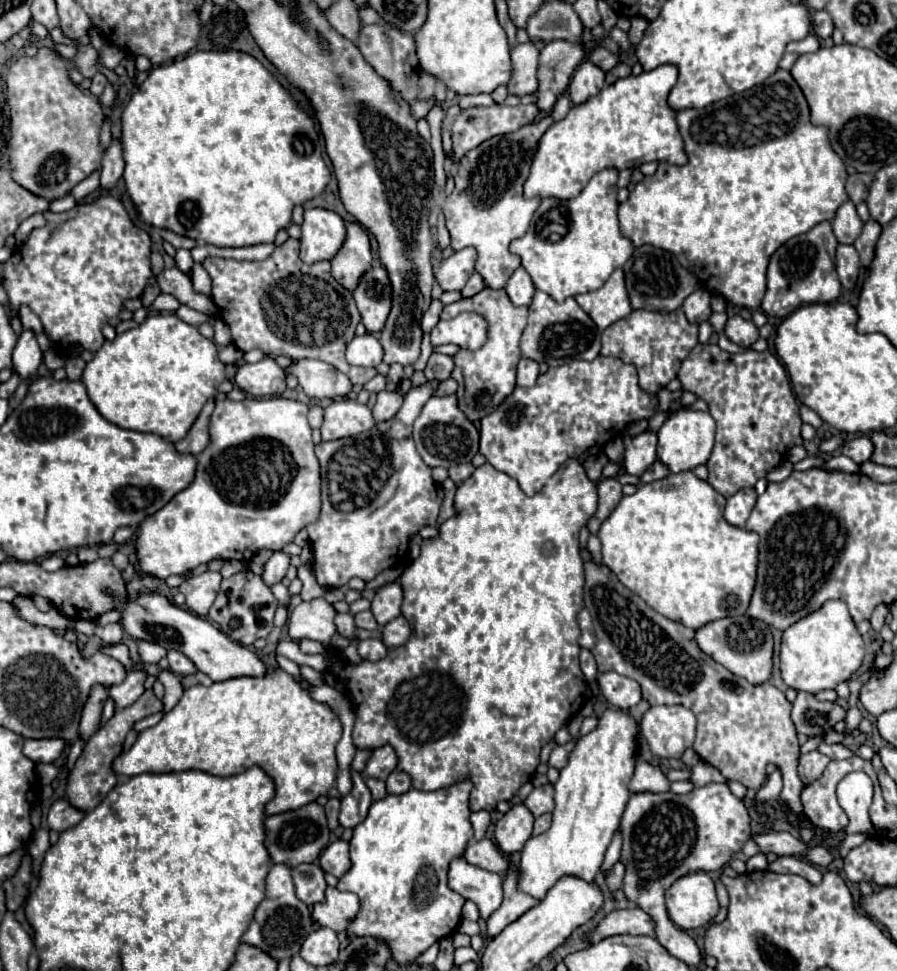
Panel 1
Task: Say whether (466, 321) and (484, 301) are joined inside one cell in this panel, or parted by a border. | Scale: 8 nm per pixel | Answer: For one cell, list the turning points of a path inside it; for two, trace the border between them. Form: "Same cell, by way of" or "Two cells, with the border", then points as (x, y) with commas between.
Two cells, with the border (441, 319), (450, 320), (457, 316), (457, 314), (466, 311), (477, 312), (477, 314), (482, 314), (489, 323), (489, 338)

